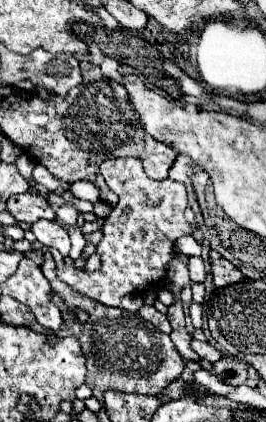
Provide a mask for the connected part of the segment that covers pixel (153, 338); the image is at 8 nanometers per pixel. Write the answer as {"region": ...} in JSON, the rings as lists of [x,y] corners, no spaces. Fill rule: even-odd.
{"region":[[[44,251],[44,265],[42,265],[44,277],[50,281],[52,291],[56,291],[64,303],[68,305],[68,311],[72,307],[80,307],[90,315],[90,325],[62,325],[62,329],[56,332],[45,330],[45,334],[54,333],[58,337],[74,335],[80,345],[82,353],[86,357],[86,385],[94,391],[94,397],[102,401],[102,393],[106,389],[116,389],[124,393],[146,393],[146,395],[158,395],[166,383],[180,377],[184,365],[180,353],[174,349],[174,343],[170,335],[158,331],[152,323],[140,319],[134,313],[128,313],[118,307],[106,307],[98,305],[98,301],[90,301],[90,297],[82,297],[82,293],[76,293],[76,289],[70,289],[64,281],[56,277],[56,265],[48,251]],[[98,321],[104,321],[106,325],[92,325]]]}

